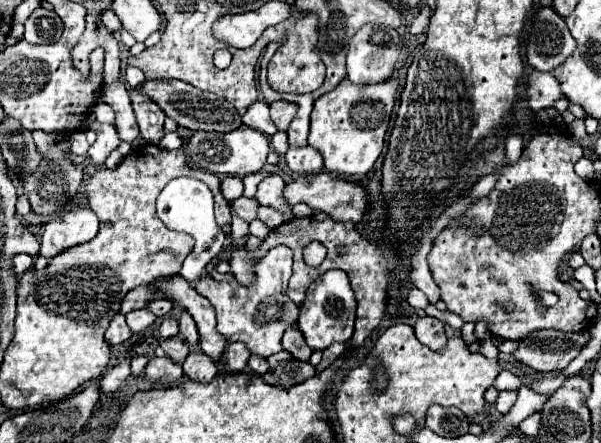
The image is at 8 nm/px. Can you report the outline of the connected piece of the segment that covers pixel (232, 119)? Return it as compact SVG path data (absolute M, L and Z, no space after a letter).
M148 79L140 87L136 87L136 91L150 97L170 119L174 119L178 125L188 127L192 131L220 131L220 133L226 133L226 131L238 129L242 125L240 115L236 113L236 109L226 99L222 99L214 93L200 91L194 85L178 83L176 79Z

